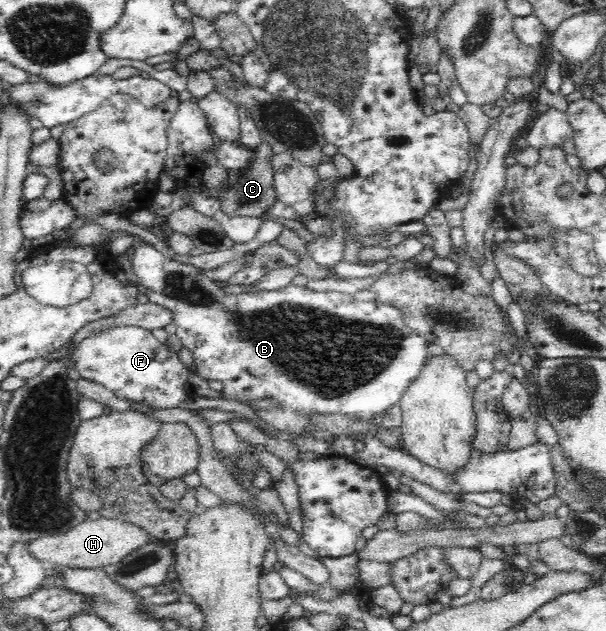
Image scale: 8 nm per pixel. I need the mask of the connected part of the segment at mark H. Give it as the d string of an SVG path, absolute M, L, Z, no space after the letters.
M86 519L76 527L64 533L46 533L30 544L30 551L36 558L51 565L64 564L66 566L82 566L82 568L102 568L114 565L124 557L134 553L136 549L157 541L148 531L134 522L122 519Z

